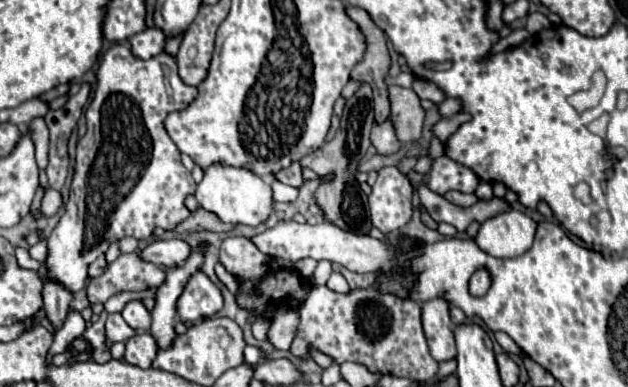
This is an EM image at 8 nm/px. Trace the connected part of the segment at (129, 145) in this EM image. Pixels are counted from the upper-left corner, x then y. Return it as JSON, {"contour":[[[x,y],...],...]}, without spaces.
{"contour":[[[115,44],[103,56],[103,62],[97,72],[97,88],[93,100],[85,112],[87,134],[77,144],[77,162],[69,188],[69,200],[65,212],[59,218],[59,224],[49,234],[49,274],[65,284],[71,292],[77,292],[87,282],[87,266],[105,254],[111,242],[131,236],[137,240],[147,240],[153,234],[153,228],[175,230],[191,214],[185,206],[185,198],[195,192],[195,180],[191,172],[181,164],[181,156],[173,140],[163,128],[163,120],[169,112],[185,108],[195,100],[197,88],[189,86],[177,74],[175,56],[163,52],[163,60],[153,56],[149,60],[137,60],[129,44]]]}

